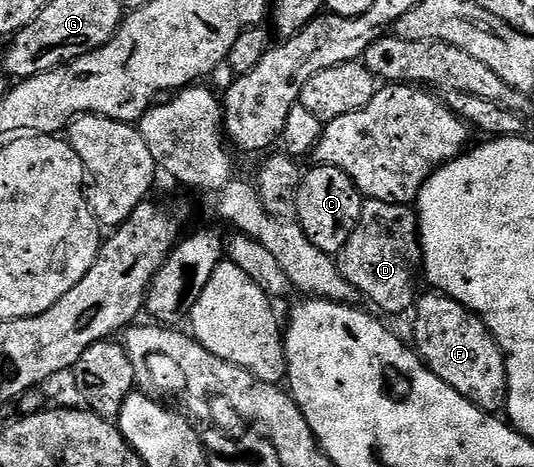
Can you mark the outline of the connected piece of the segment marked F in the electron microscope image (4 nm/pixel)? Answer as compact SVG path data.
M429 291L429 294L422 296L416 302L415 314L417 313L417 322L413 325L413 337L417 340L415 344L415 352L418 357L429 370L435 375L439 375L439 379L443 379L443 383L447 383L447 387L455 387L455 391L459 391L459 395L463 395L463 399L467 399L471 403L475 403L475 407L479 407L484 413L492 413L494 415L500 414L505 408L505 400L507 399L507 367L505 366L505 352L499 347L499 343L491 335L491 331L486 325L481 322L480 317L476 317L474 313L467 307L463 307L457 301L452 301L436 291Z

